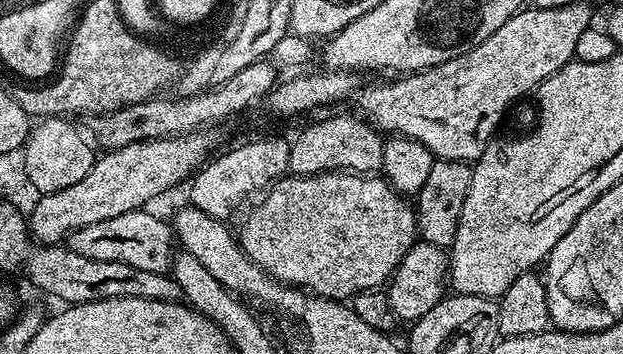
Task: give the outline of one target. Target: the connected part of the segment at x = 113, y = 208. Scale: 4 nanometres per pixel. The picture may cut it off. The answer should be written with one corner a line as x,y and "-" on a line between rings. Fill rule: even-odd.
209,131
181,133
178,137
156,137
154,141
136,141
127,147
110,149
102,152
94,160
91,171
79,179
79,183
71,183
71,187
63,187
63,191
46,193
41,202
28,214
30,230
42,245
55,245
64,242
74,229
87,227
87,223
100,223
103,219
115,219
115,215
127,215
127,211
146,208
156,197
164,195
168,189
176,187
180,181
188,182
210,160
213,149
213,137

